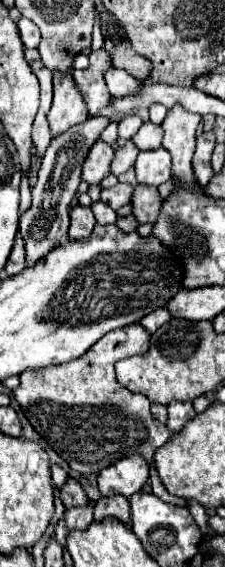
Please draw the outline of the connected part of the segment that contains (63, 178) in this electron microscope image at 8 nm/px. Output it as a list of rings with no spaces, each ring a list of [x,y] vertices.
[[[91,116],[81,126],[73,126],[73,130],[67,130],[65,134],[61,134],[61,138],[51,140],[49,148],[45,150],[45,156],[39,168],[39,180],[33,186],[33,204],[25,214],[21,214],[21,220],[19,220],[19,234],[23,236],[25,250],[27,250],[27,266],[35,266],[37,262],[41,262],[67,236],[69,210],[71,210],[69,204],[81,182],[79,180],[81,166],[87,158],[89,148],[95,144],[95,140],[99,138],[99,134],[107,124],[109,124],[107,118]]]

